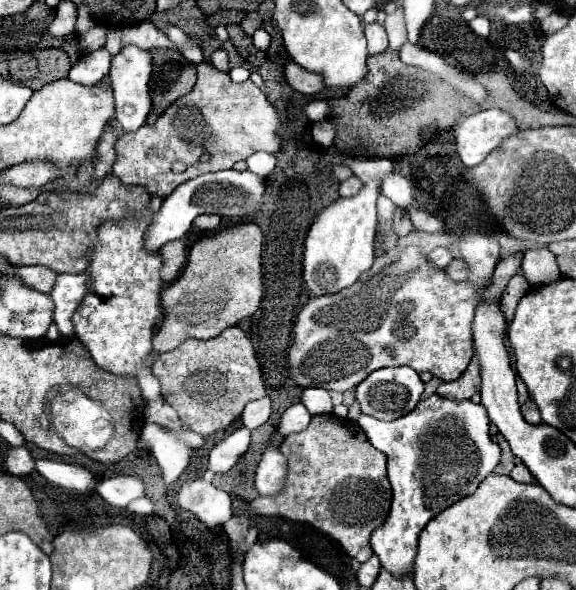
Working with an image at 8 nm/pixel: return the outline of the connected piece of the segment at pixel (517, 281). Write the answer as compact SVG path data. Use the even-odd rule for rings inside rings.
M520 274L515 275L509 281L505 291L503 291L503 297L500 298L500 307L505 311L505 317L511 321L513 319L517 303L519 299L531 289L530 284Z

